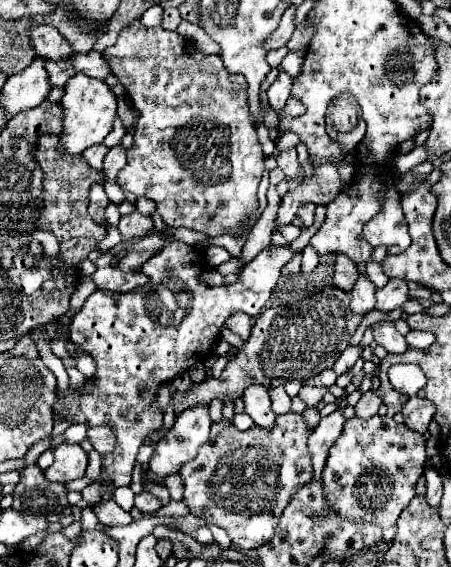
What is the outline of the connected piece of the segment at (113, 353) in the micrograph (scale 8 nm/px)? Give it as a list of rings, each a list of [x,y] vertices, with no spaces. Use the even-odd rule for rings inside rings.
[[[167,238],[161,250],[143,264],[143,274],[149,278],[145,288],[123,296],[95,290],[87,298],[83,310],[69,326],[69,338],[93,356],[97,370],[81,388],[57,392],[53,414],[67,422],[87,424],[89,428],[109,426],[113,430],[115,448],[103,456],[103,472],[97,478],[111,484],[101,502],[111,500],[115,488],[131,484],[135,456],[145,436],[163,426],[165,410],[155,402],[161,384],[207,360],[229,316],[237,312],[257,316],[271,296],[281,268],[295,254],[289,244],[269,244],[244,266],[235,283],[212,287],[199,280],[205,270],[205,256],[185,242]],[[145,392],[153,394],[153,402],[145,402]]]

